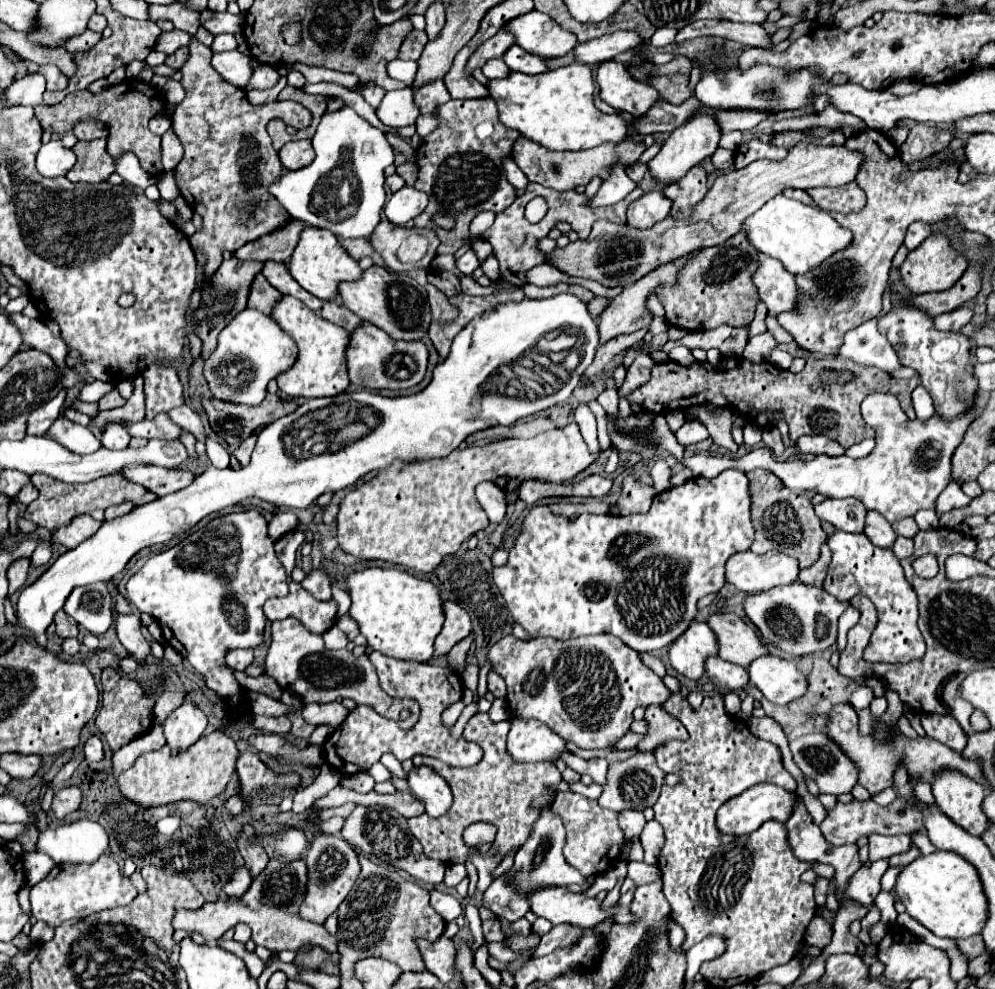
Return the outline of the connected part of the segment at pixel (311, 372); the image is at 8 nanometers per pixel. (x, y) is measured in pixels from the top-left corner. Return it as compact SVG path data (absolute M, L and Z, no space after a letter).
M282 295L274 307L270 317L296 341L298 345L298 357L292 369L284 371L284 375L278 375L278 387L284 395L288 397L332 397L342 393L348 385L348 373L346 373L346 361L344 361L344 351L348 345L348 331L328 323L322 319L318 313L310 311L302 301Z

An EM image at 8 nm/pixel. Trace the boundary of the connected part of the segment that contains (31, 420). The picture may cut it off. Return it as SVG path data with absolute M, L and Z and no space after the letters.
M62 389L48 405L38 407L28 417L28 433L32 433L32 435L44 435L48 431L48 427L52 425L52 421L58 417L64 399L66 399L66 389Z

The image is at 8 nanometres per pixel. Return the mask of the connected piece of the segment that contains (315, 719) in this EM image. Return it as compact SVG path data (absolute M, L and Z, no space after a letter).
M312 703L312 705L304 705L302 707L302 717L306 723L310 725L322 725L322 723L330 723L330 725L342 725L342 721L346 719L348 709L338 703Z

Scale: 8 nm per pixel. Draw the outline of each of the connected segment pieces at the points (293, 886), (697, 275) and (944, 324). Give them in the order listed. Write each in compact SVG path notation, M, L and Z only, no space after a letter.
M272 859L268 867L256 879L252 879L250 889L242 897L238 899L230 897L228 901L204 903L200 911L176 911L176 915L172 917L172 927L200 933L206 943L214 943L236 923L246 923L252 929L252 941L276 953L280 953L282 949L298 951L304 943L320 945L326 951L336 951L336 937L328 935L322 925L302 921L298 917L298 907L306 893L304 889L306 889L306 863L304 861Z
M740 231L720 245L692 253L692 257L688 257L684 267L678 271L676 283L660 285L656 289L656 297L666 309L666 321L674 327L688 331L708 331L720 325L742 327L752 321L758 301L758 293L752 283L754 271L756 249L748 243L744 231Z
M958 307L954 311L948 311L944 315L934 317L934 325L938 331L960 331L964 325L970 323L972 319L972 309L968 307Z

